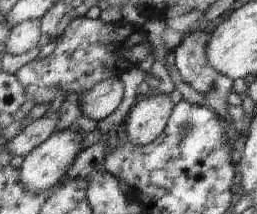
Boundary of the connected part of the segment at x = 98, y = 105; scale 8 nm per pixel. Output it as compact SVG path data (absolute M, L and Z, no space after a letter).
M113 77L84 92L79 108L83 116L99 122L122 105L124 93L123 77Z

